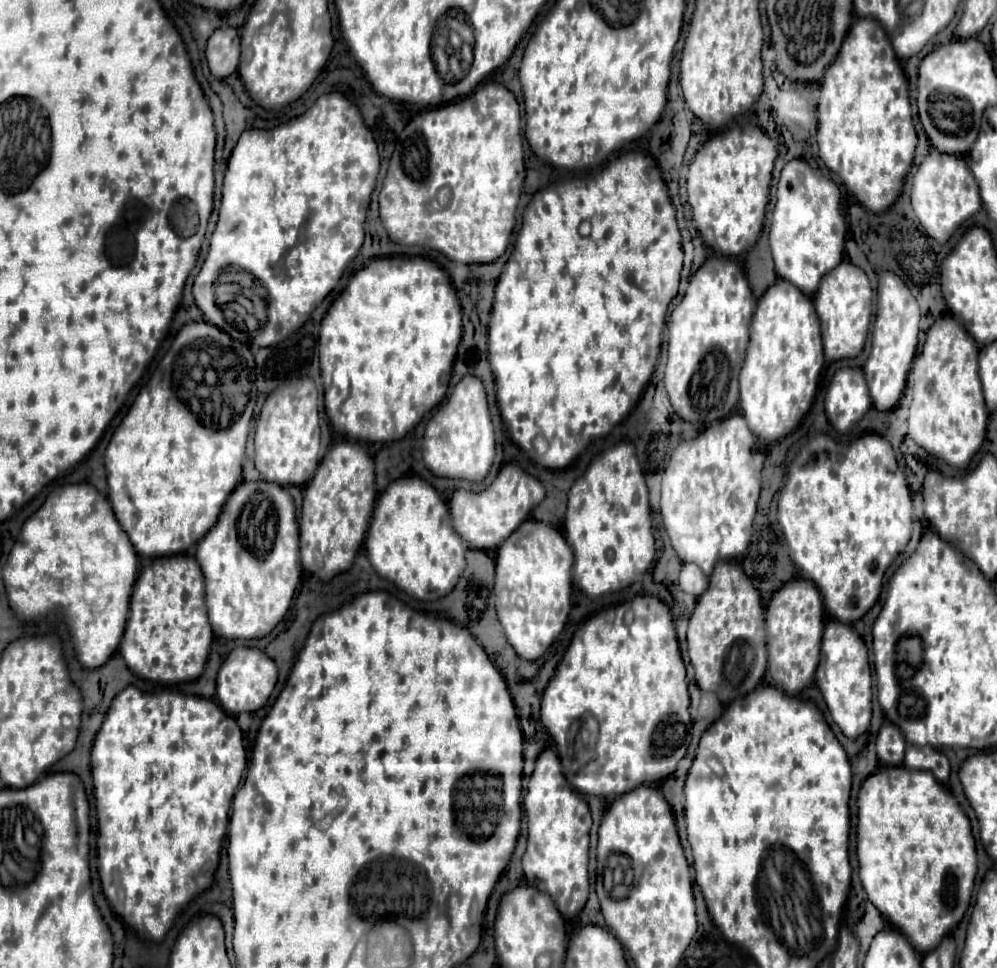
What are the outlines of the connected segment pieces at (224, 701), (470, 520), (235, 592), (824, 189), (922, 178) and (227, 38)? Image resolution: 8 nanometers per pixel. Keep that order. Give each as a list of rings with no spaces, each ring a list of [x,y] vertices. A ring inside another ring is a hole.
[[[237,649],[231,651],[227,661],[221,665],[217,675],[217,701],[225,713],[237,717],[239,713],[253,713],[261,709],[271,697],[277,683],[277,667],[273,659],[269,659],[263,651]]]
[[[515,463],[501,467],[495,481],[483,493],[457,491],[449,503],[453,531],[467,541],[469,549],[491,551],[499,549],[501,541],[505,541],[525,519],[531,517],[531,511],[545,499],[545,489],[541,481],[527,475]]]
[[[241,483],[227,499],[217,525],[197,543],[195,559],[205,577],[207,613],[215,635],[225,639],[267,637],[285,617],[301,579],[299,525],[289,491],[273,483]]]
[[[789,161],[777,183],[777,203],[769,235],[777,275],[813,297],[821,277],[843,261],[845,233],[847,225],[841,213],[841,195],[837,185],[827,177],[819,177],[807,161]]]
[[[931,149],[913,177],[911,207],[919,217],[919,223],[923,225],[925,233],[937,243],[945,245],[951,239],[951,235],[981,209],[977,183],[973,181],[973,173],[969,173],[967,161],[963,157],[943,155]]]
[[[233,27],[217,29],[207,41],[207,65],[217,79],[227,79],[239,65],[239,31]]]

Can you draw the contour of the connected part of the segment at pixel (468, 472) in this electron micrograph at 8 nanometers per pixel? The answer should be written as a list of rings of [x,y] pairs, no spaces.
[[[463,377],[463,381],[457,383],[451,397],[447,397],[445,405],[441,405],[427,423],[422,455],[427,469],[435,477],[465,479],[471,483],[481,483],[487,477],[495,459],[495,435],[481,379]]]

